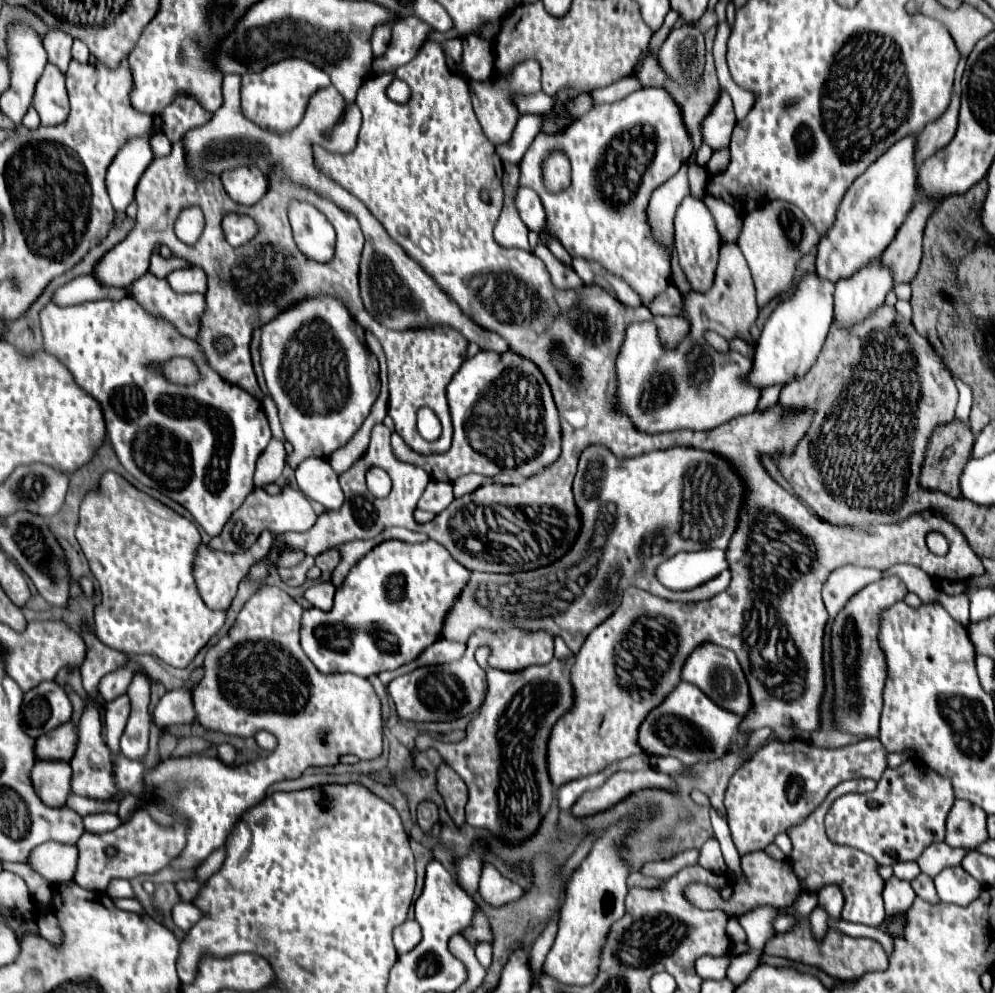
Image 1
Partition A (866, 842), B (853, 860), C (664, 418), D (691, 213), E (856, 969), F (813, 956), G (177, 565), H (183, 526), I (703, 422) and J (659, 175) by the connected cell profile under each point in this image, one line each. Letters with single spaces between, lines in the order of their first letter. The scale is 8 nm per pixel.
A
B
C I
D
E F
G H
J

